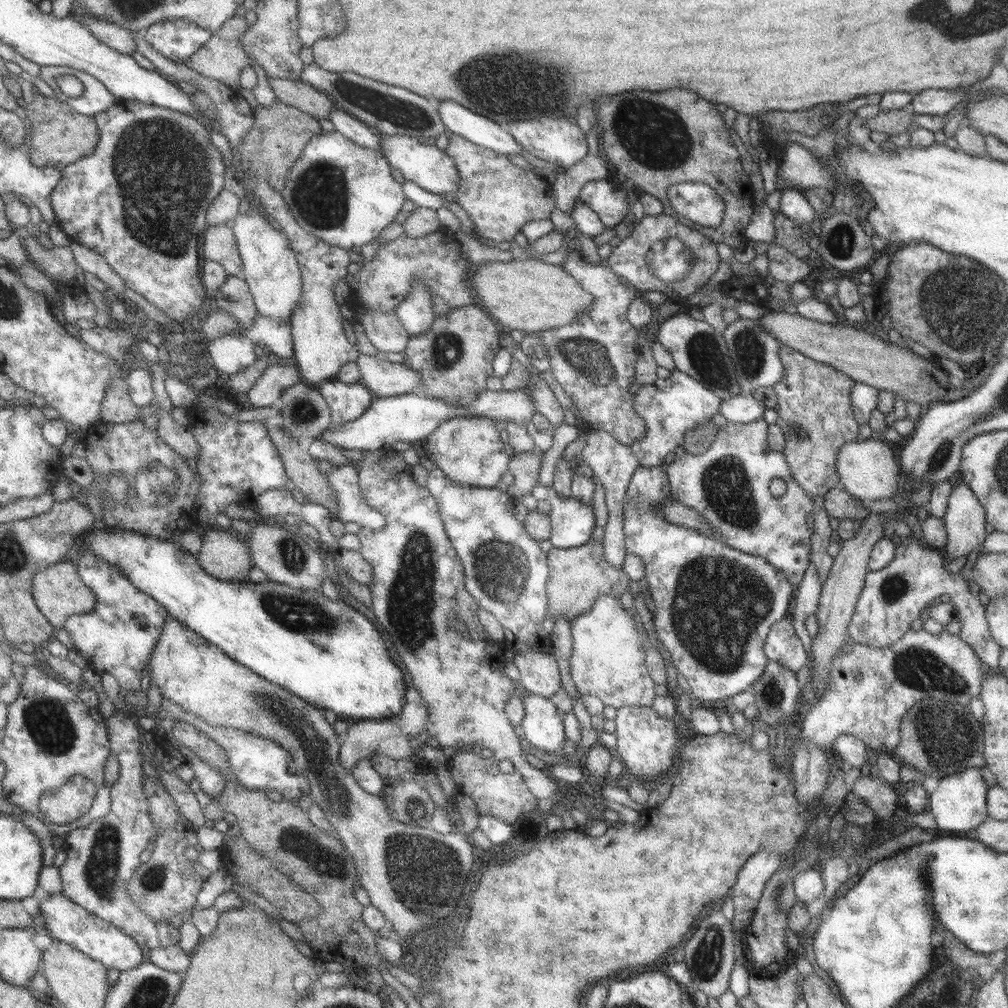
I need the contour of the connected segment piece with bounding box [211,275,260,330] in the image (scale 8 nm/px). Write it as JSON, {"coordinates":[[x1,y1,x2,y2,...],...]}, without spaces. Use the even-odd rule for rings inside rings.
{"coordinates":[[229,275,226,283,212,292,211,300,214,309,232,314,245,330,252,327,260,315,246,279]]}

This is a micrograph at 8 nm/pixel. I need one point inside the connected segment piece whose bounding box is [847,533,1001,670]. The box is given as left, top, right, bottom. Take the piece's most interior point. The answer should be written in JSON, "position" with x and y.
{"position":[891,598]}

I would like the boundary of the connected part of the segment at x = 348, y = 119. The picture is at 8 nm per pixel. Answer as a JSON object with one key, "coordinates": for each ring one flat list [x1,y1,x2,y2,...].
{"coordinates":[[333,109,329,118,335,130,344,134,361,146,380,151,379,132,375,128,363,122,360,118,347,112,345,109]]}

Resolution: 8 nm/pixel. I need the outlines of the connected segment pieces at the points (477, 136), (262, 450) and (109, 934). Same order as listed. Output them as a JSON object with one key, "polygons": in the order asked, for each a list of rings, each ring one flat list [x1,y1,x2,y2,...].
{"polygons":[[[455,100,432,102,451,133,501,154,523,154,524,148,514,139,506,125,489,120,482,114,475,114]],[[213,405,206,409,190,407,187,409,189,428,201,448,201,460,198,462,200,478,203,479,202,490,199,490,198,508,200,514,195,514,195,521,202,521,206,528,216,528,215,516,222,514,229,504,255,506,259,496,272,488,281,489,287,482,286,464,263,421,237,421,231,415,223,414]],[[47,894,39,906,38,914,46,929,52,934,52,938,81,950,90,958,102,962,111,969,116,968,115,970,121,972,133,970,145,960,145,952,135,939,98,915,91,914,66,894]]]}

